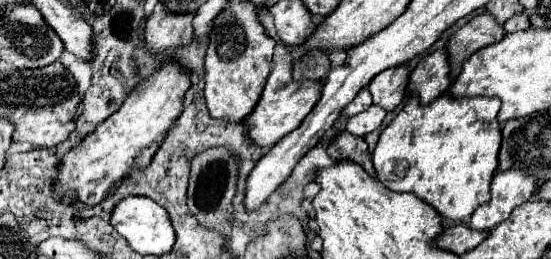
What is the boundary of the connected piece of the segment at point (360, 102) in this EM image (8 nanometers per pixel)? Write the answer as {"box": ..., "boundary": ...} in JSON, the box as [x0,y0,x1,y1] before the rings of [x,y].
{"box":[340,88,372,116],"boundary":[[[362,88],[360,92],[358,92],[358,96],[340,112],[340,114],[344,114],[344,116],[356,116],[356,114],[360,114],[360,112],[364,112],[368,106],[372,104],[372,96],[370,96],[370,90],[368,88]]]}

